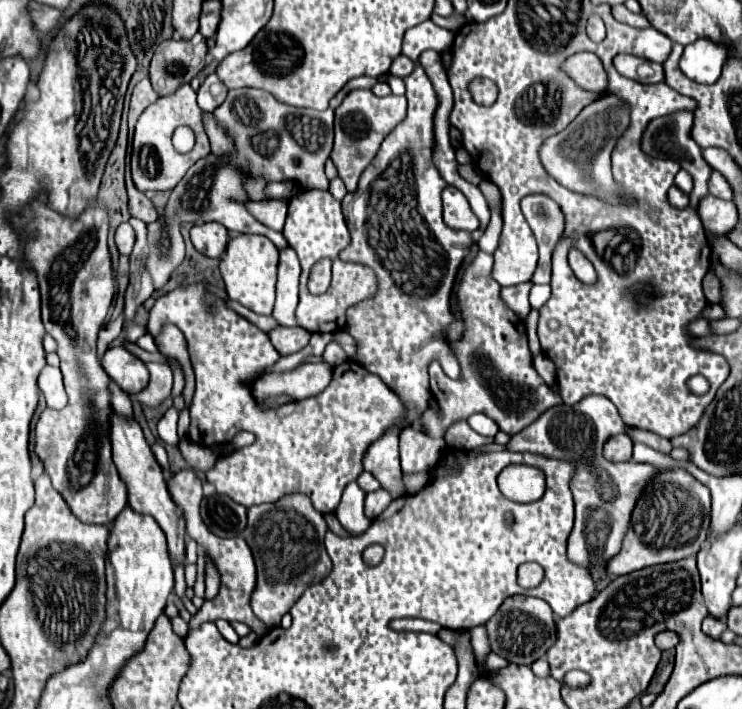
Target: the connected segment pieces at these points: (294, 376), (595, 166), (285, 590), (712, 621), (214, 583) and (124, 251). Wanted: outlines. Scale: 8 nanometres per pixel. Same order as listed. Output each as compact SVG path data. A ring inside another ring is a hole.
M328 363L300 365L282 375L264 375L254 383L254 397L264 401L276 395L290 395L306 399L322 393L332 381L332 367Z
M602 95L560 133L548 137L540 147L540 161L546 171L566 189L600 197L612 205L620 201L620 187L610 171L610 153L618 139L618 125L630 125L630 109L614 95Z
M292 493L276 503L264 503L248 509L248 525L244 539L252 549L256 561L256 589L250 597L254 615L268 627L280 625L284 613L296 599L316 581L322 581L332 569L332 561L324 549L324 535L328 527L324 517L312 507L306 495Z
M706 615L706 617L704 617L704 621L702 621L702 631L708 633L710 637L718 639L720 633L722 633L722 629L726 629L726 621L724 621L724 619L716 619L716 617L712 617L712 615Z
M206 559L206 565L205 568L205 600L210 600L216 593L218 593L218 573L214 571L214 567L212 567L212 563Z
M122 223L118 229L116 229L116 247L120 251L120 255L128 255L132 245L134 245L134 229L128 225L128 223Z

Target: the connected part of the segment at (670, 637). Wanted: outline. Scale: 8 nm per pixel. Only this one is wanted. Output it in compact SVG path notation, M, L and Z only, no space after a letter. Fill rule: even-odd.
M662 631L656 635L656 647L658 649L672 649L678 645L678 635L674 635L672 631Z

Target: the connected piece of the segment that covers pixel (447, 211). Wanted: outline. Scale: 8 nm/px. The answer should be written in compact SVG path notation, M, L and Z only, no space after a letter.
M451 185L442 191L442 203L444 203L444 223L456 230L475 231L479 227L479 221L474 215L469 202L464 194Z

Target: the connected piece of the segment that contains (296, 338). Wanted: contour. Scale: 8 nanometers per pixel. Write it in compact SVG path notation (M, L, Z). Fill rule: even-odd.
M278 327L274 331L268 333L272 345L276 347L276 351L280 355L292 355L298 353L302 347L308 345L310 341L310 333L304 331L302 327L294 327L294 329L286 329L286 327Z

